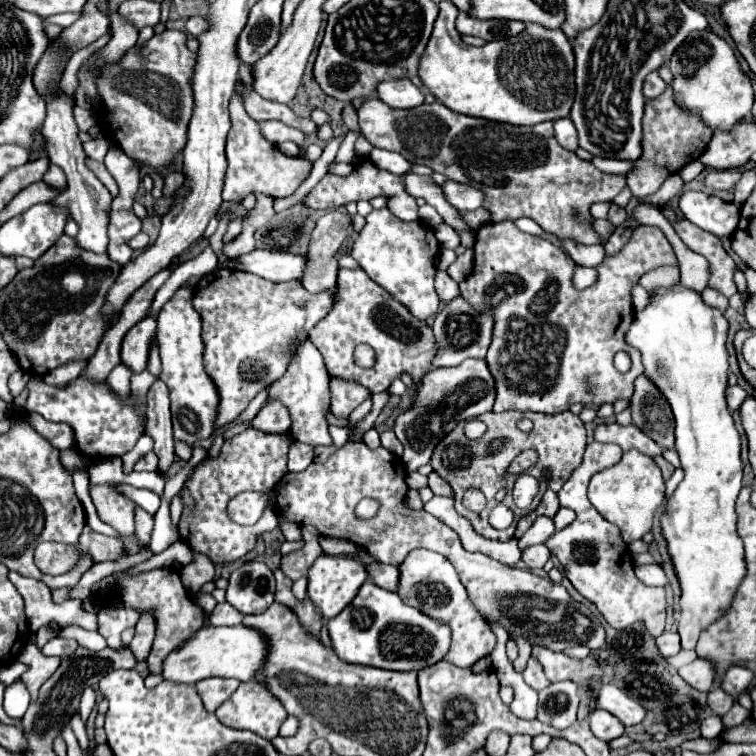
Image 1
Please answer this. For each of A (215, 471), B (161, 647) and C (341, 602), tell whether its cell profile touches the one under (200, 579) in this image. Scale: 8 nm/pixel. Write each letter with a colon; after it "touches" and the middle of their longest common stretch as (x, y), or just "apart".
A: touches (205, 556)
B: touches (184, 585)
C: apart

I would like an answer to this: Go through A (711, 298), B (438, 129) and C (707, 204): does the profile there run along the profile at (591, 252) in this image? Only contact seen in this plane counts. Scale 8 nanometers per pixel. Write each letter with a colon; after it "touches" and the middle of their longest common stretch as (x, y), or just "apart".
A: apart
B: touches (580, 243)
C: apart

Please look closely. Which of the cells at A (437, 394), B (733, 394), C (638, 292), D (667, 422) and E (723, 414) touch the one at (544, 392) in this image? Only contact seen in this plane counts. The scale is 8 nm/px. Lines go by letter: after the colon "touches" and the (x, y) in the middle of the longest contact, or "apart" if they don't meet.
A: touches (494, 382)
B: apart
C: touches (631, 297)
D: touches (634, 385)
E: touches (631, 346)

